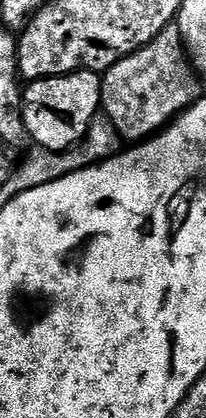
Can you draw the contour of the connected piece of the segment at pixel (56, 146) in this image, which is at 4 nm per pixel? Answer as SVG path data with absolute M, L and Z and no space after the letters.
M81 68L74 74L29 81L22 90L24 127L28 129L28 138L36 141L40 150L62 152L77 146L101 113L100 80L99 73Z

